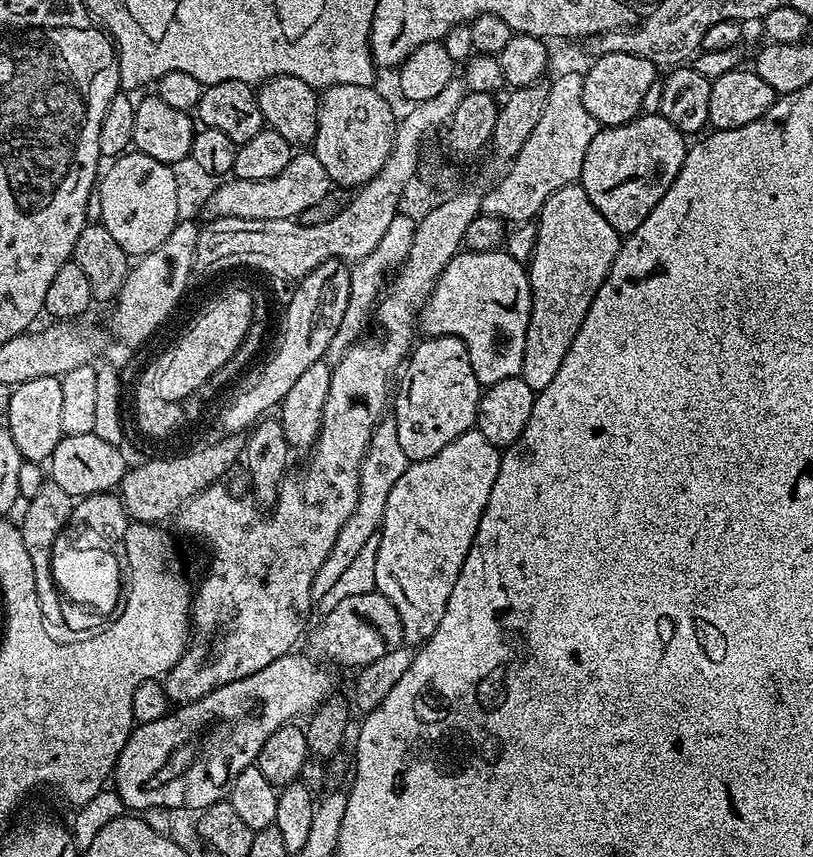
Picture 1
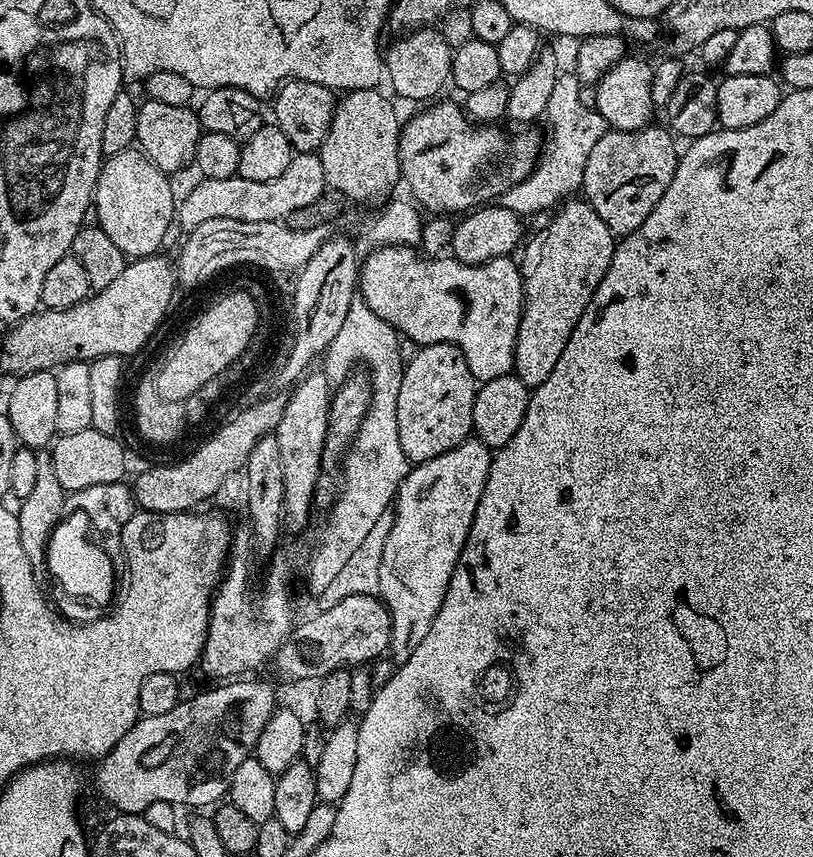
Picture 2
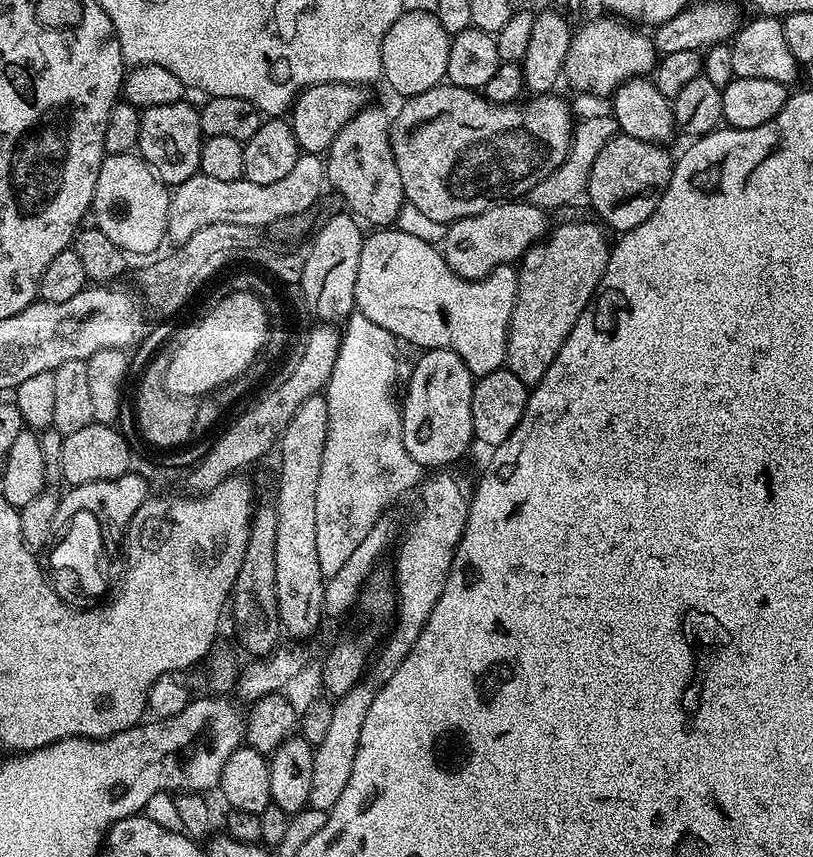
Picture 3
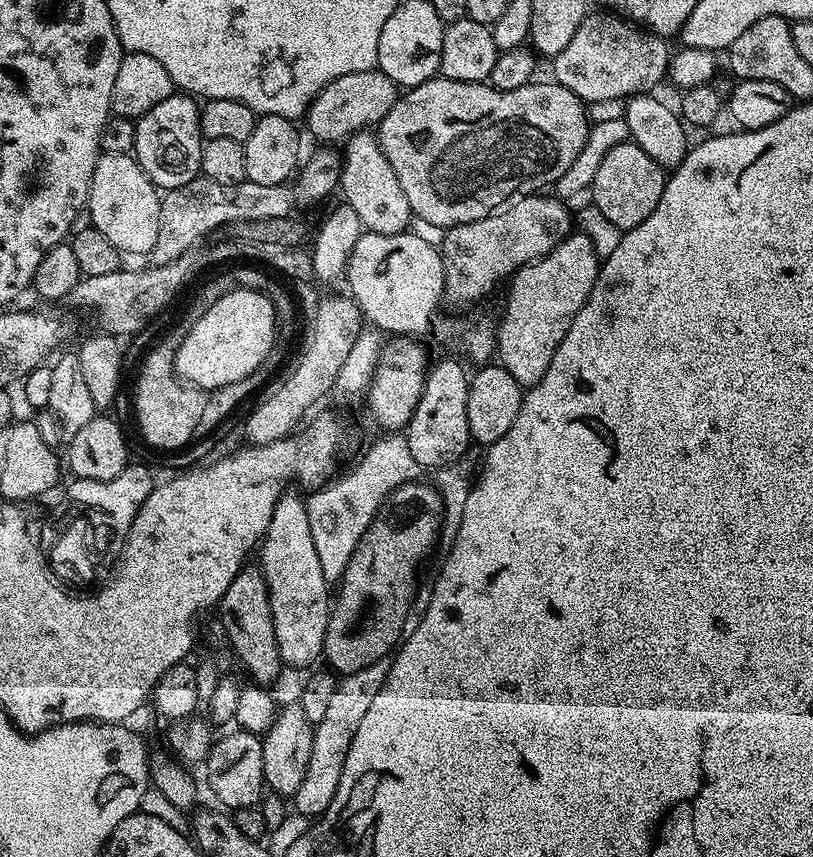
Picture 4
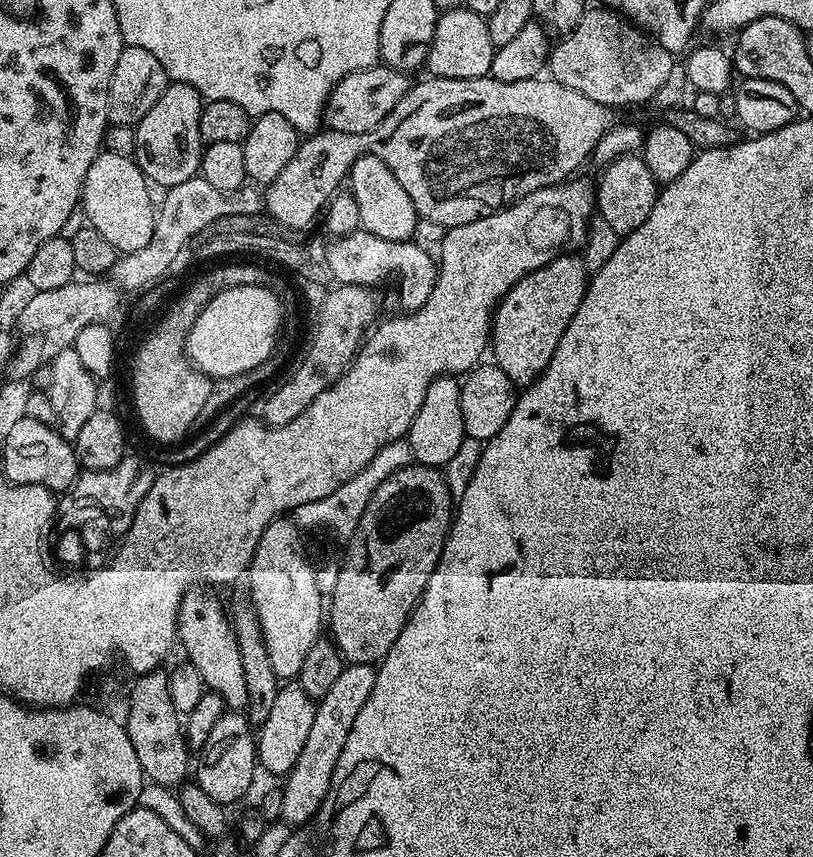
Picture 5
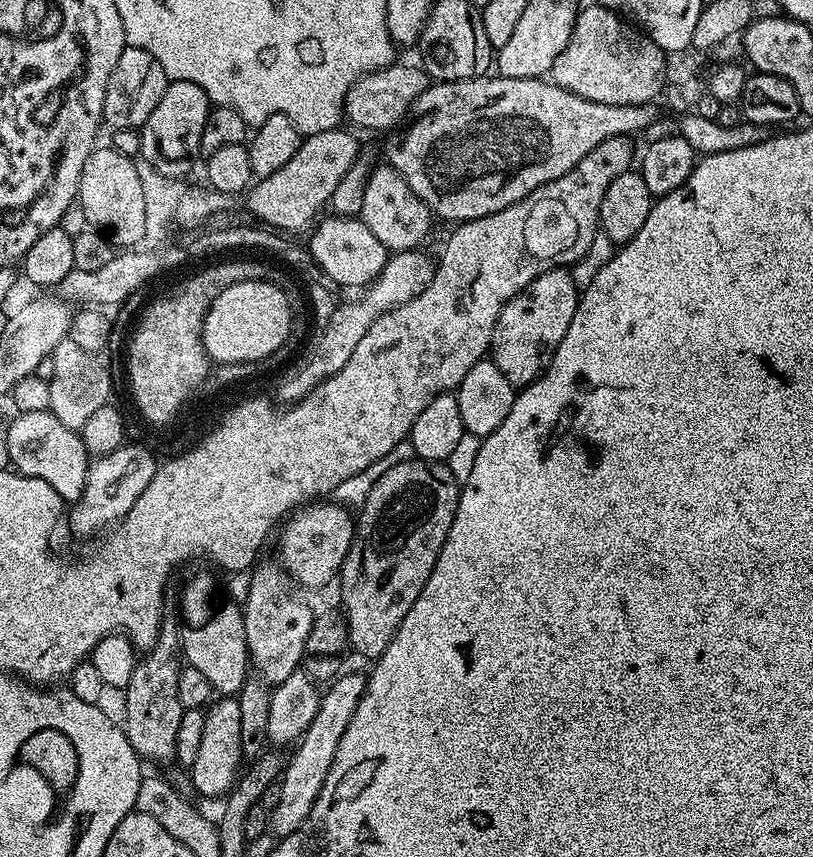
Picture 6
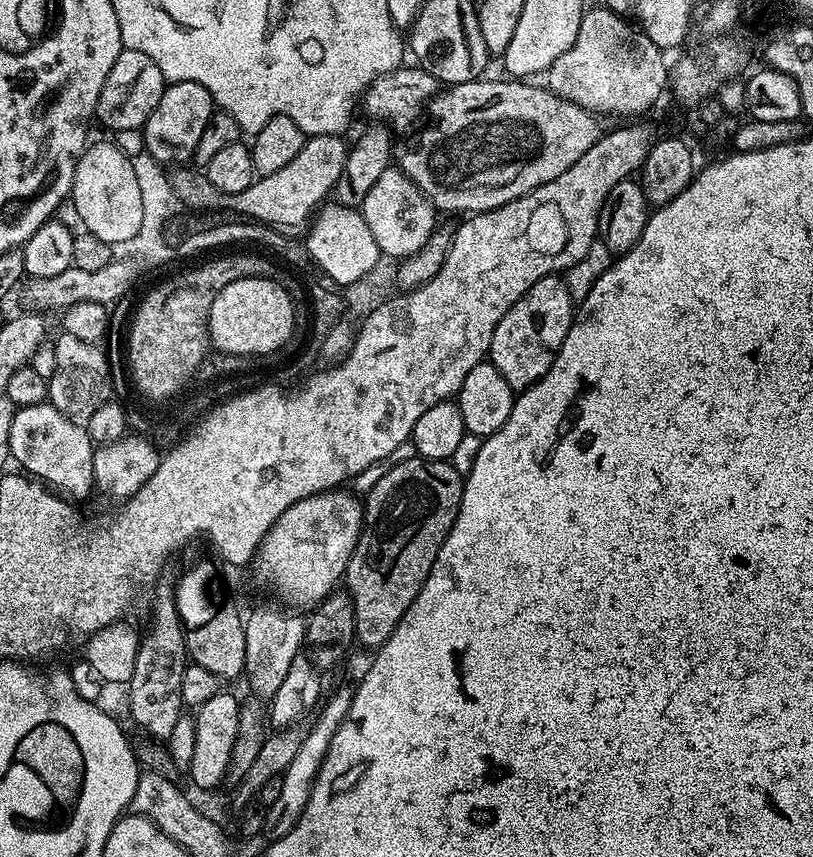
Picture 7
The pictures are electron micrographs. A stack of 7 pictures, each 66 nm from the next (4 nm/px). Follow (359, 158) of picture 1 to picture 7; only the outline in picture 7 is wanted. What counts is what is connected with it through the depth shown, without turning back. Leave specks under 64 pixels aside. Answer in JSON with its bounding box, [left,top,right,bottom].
[362,166,438,258]

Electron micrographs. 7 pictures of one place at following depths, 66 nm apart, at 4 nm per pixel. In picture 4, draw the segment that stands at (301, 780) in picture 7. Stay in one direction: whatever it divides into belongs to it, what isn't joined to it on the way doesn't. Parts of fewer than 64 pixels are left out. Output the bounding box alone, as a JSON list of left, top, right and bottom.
[290,658,392,818]

